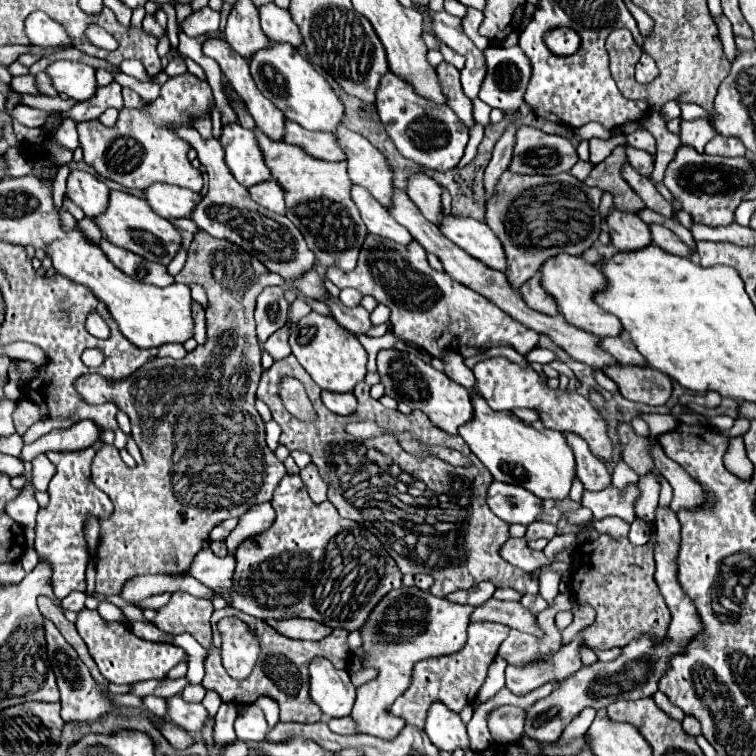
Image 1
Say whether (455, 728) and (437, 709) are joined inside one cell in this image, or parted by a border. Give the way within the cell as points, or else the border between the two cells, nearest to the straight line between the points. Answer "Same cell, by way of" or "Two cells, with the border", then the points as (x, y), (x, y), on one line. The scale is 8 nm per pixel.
Same cell, by way of (453, 730)

